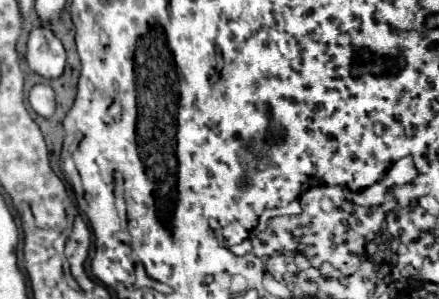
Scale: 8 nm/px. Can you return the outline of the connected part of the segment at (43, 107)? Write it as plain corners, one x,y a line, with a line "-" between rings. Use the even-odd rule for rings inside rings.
35,84
29,92
29,104
39,114
49,118
55,112
55,92
47,84

